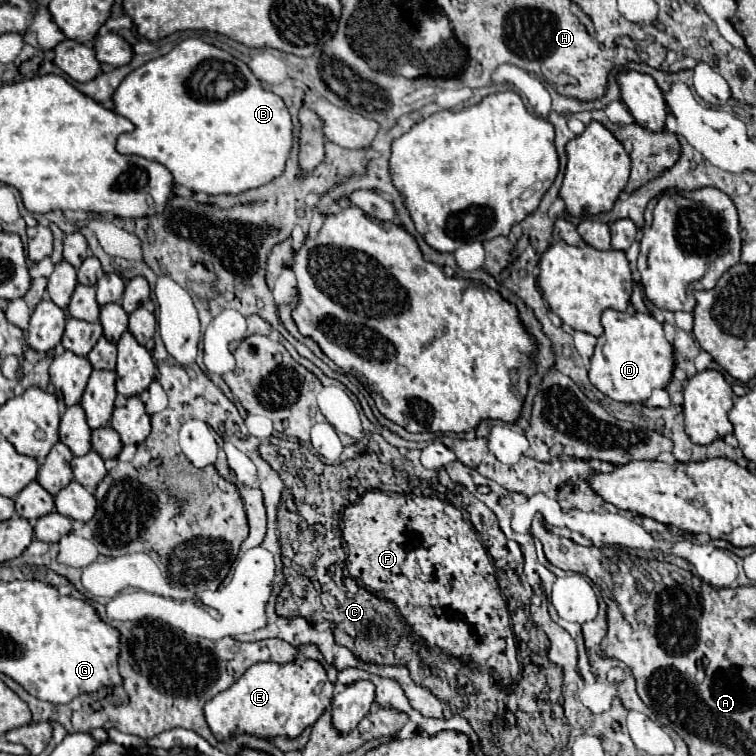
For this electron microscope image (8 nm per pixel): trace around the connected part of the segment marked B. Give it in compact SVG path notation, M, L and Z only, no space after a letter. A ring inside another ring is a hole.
M196 37L178 43L168 55L132 71L116 89L114 103L114 111L136 125L132 133L118 137L118 151L160 161L172 171L174 183L198 193L236 195L280 177L294 143L294 123L284 99L264 89L244 61Z

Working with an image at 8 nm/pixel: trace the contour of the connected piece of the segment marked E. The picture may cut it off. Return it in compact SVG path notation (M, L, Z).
M304 659L302 663L256 663L230 689L206 703L206 721L220 741L232 733L252 733L270 739L278 735L298 737L304 727L314 725L330 709L332 695L334 683L328 681L326 669L314 659Z

